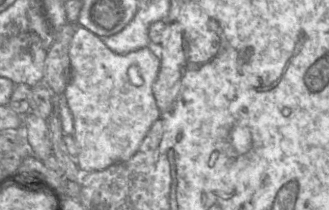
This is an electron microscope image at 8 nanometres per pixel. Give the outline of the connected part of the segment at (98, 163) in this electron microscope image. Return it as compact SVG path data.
M77 26L73 35L69 59L70 80L64 97L73 117L74 138L78 146L75 161L81 174L129 160L153 123L160 118L154 97L160 59L148 46L127 54L117 54L83 26Z

